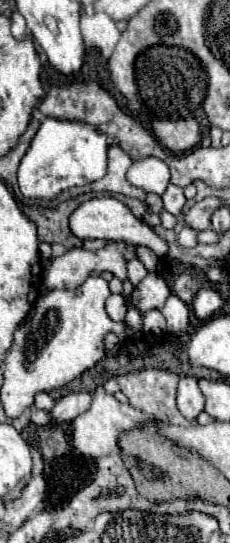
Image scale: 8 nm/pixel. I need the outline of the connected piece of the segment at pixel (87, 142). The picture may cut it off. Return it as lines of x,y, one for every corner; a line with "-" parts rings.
46,116
38,126
30,148
26,150
20,168
18,184
24,196
50,200
66,188
96,182
106,172
108,136
84,120
58,120

